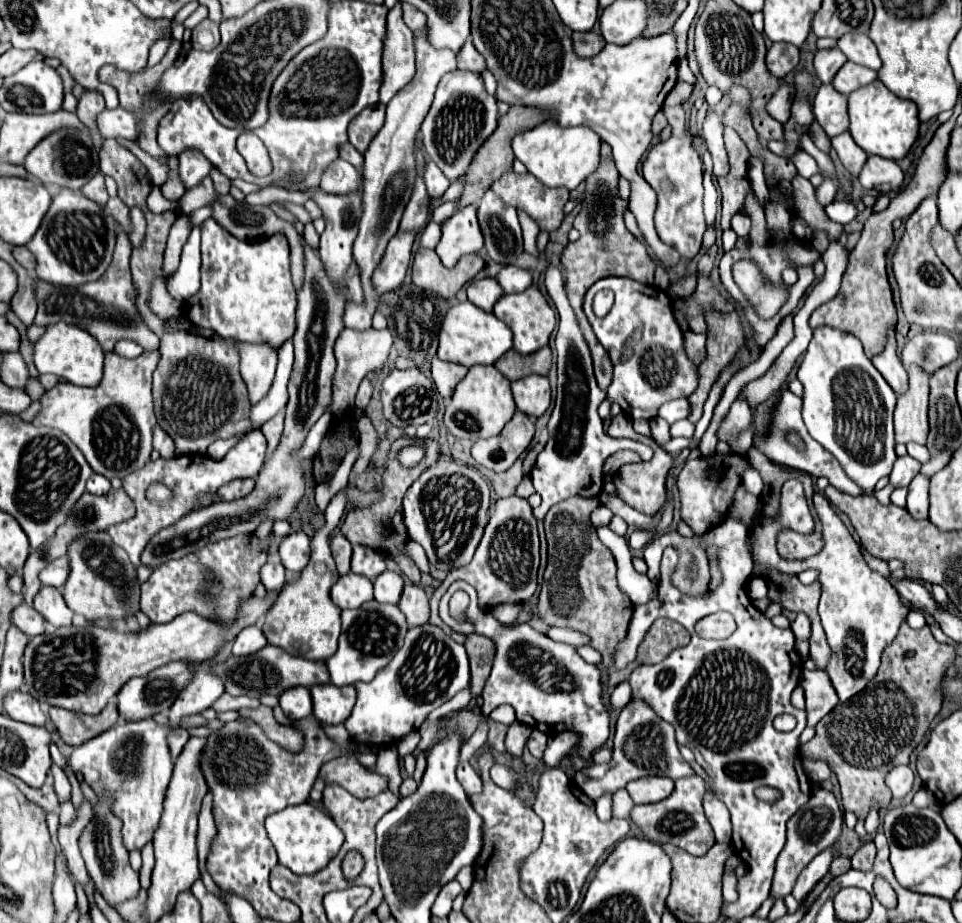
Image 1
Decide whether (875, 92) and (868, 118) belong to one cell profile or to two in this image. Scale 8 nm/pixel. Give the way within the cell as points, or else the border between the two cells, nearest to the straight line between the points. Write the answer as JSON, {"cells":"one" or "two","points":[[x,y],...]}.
{"cells":"one","points":[[869,97]]}

